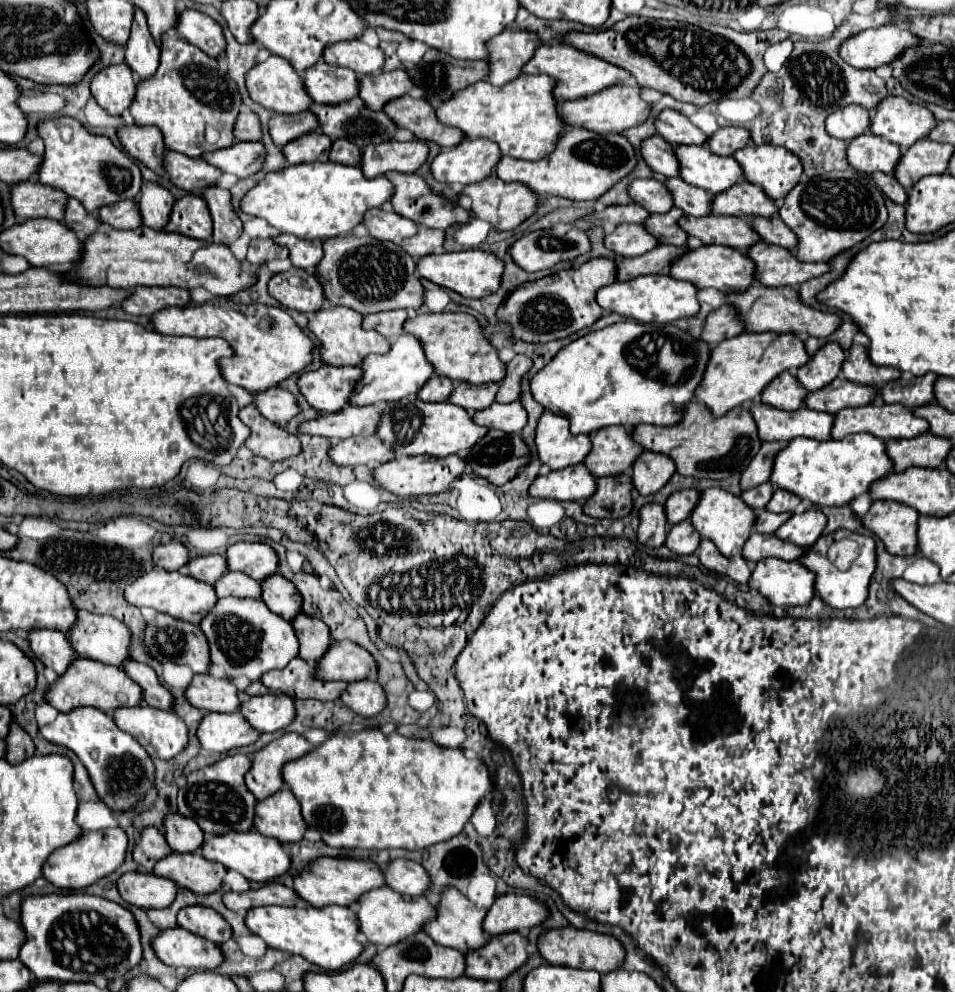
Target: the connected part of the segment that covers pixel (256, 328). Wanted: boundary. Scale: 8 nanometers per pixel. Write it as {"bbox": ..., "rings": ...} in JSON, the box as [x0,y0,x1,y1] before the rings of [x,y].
{"bbox":[152,303,314,393],"rings":[[[214,303],[170,307],[152,317],[154,329],[162,335],[188,335],[188,337],[222,337],[236,351],[236,357],[222,359],[224,379],[250,393],[264,393],[280,385],[294,373],[302,373],[312,363],[314,341],[296,325],[296,321],[282,307],[262,303],[230,303],[228,309]]]}

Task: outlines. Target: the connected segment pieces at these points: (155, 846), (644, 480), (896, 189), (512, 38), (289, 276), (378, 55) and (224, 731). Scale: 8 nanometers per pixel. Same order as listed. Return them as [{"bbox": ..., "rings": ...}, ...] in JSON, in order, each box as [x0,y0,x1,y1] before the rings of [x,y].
[{"bbox":[132,827,172,873],"rings":[[[144,827],[140,833],[140,839],[134,843],[132,849],[132,857],[134,861],[140,865],[140,869],[144,869],[146,873],[152,871],[154,863],[164,857],[170,855],[172,849],[168,847],[162,831],[158,831],[156,827]]]},{"bbox":[632,451,676,495],"rings":[[[644,451],[644,455],[640,455],[640,459],[636,459],[634,463],[632,481],[642,495],[652,495],[658,493],[674,473],[676,473],[674,459],[662,453]]]},{"bbox":[872,173,908,205],"rings":[[[876,173],[876,175],[872,175],[872,179],[874,179],[876,185],[886,193],[886,197],[890,197],[890,199],[892,199],[894,203],[898,203],[898,205],[906,205],[908,193],[906,193],[906,189],[896,181],[894,175]]]},{"bbox":[488,31,540,85],"rings":[[[502,31],[488,43],[492,63],[492,75],[488,75],[488,83],[504,85],[522,75],[528,59],[534,57],[534,51],[540,45],[540,37],[530,31]]]},{"bbox":[268,267,324,313],"rings":[[[296,267],[274,275],[268,283],[268,291],[282,307],[304,313],[316,313],[324,303],[324,287],[318,277]]]},{"bbox":[324,39,386,77],"rings":[[[360,39],[352,41],[352,43],[348,43],[348,41],[336,43],[336,45],[328,47],[328,51],[324,51],[324,61],[328,65],[348,67],[348,69],[356,71],[360,77],[380,73],[384,67],[384,59],[386,57],[384,57],[382,49],[368,47]]]},{"bbox":[196,713,258,751],"rings":[[[206,713],[198,725],[196,737],[206,751],[230,751],[250,745],[258,739],[258,731],[240,713]]]}]

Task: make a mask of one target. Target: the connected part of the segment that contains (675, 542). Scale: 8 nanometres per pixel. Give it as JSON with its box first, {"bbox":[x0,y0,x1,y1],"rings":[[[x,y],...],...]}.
{"bbox":[666,519,702,555],"rings":[[[686,519],[684,523],[678,523],[670,529],[668,537],[666,537],[666,547],[670,551],[674,551],[676,555],[690,555],[698,549],[702,537],[700,533],[692,527],[692,523]]]}

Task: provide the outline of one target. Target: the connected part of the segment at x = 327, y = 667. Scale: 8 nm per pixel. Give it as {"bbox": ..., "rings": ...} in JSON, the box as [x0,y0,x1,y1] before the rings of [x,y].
{"bbox":[316,641,376,681],"rings":[[[332,641],[316,663],[316,677],[322,681],[376,679],[376,661],[368,651],[352,641]]]}

